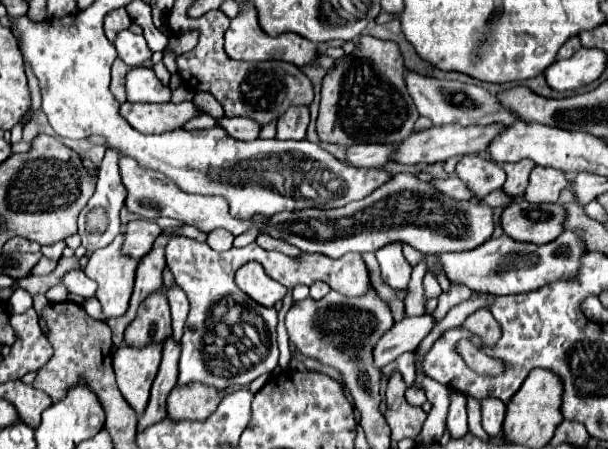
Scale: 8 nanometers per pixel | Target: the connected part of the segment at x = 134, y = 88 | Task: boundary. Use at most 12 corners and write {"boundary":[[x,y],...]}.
{"boundary":[[149,67],[129,69],[129,103],[165,103],[163,87]]}

